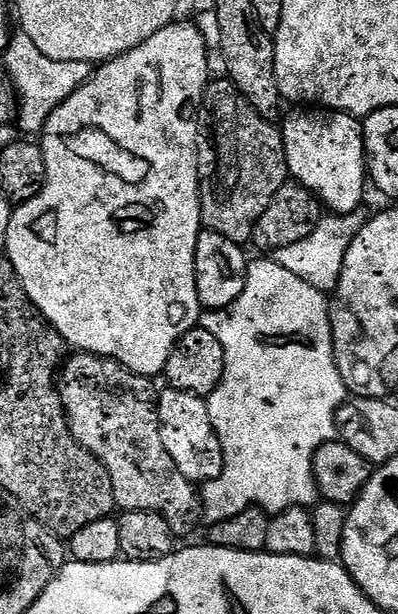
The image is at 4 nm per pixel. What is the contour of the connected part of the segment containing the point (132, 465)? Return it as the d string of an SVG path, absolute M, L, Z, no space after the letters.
M72 355L76 357L72 357L68 361L68 366L65 367L61 373L58 373L58 380L54 385L54 393L58 398L58 405L64 408L64 413L68 416L68 429L67 432L70 434L71 440L75 441L80 448L85 449L88 454L91 454L95 457L100 465L100 468L104 470L104 476L108 479L108 488L112 491L112 504L115 506L117 510L126 512L126 513L156 513L162 519L166 519L170 523L174 523L175 528L177 530L182 529L181 531L188 531L193 528L194 523L191 521L191 517L198 513L198 493L194 490L193 482L184 480L183 477L177 475L171 464L167 460L161 459L158 456L157 450L154 448L152 450L152 445L150 442L144 438L144 401L139 397L136 393L107 393L104 389L95 389L92 386L92 372L96 369L96 364L98 364L97 358L92 355L84 356L84 355Z

